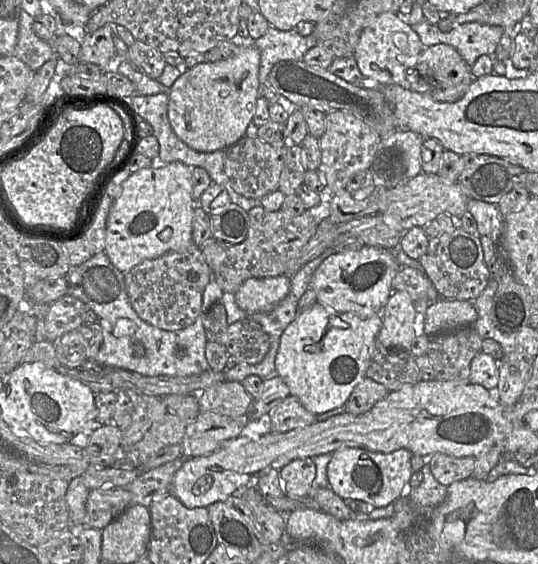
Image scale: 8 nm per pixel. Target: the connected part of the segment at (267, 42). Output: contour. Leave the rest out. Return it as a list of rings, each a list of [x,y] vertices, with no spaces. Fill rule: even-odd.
[[[271,25],[262,37],[253,42],[260,51],[259,97],[261,85],[265,83],[271,69],[277,62],[302,60],[305,53],[318,43],[314,34],[301,36],[296,29],[282,31]]]

